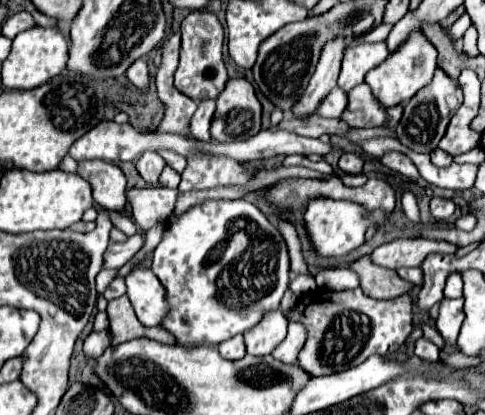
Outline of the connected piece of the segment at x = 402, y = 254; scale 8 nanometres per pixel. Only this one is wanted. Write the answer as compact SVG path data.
M394 239L376 247L370 255L372 263L386 267L386 269L400 269L400 267L420 267L430 253L452 255L456 253L456 245L446 241L432 241L432 239Z

